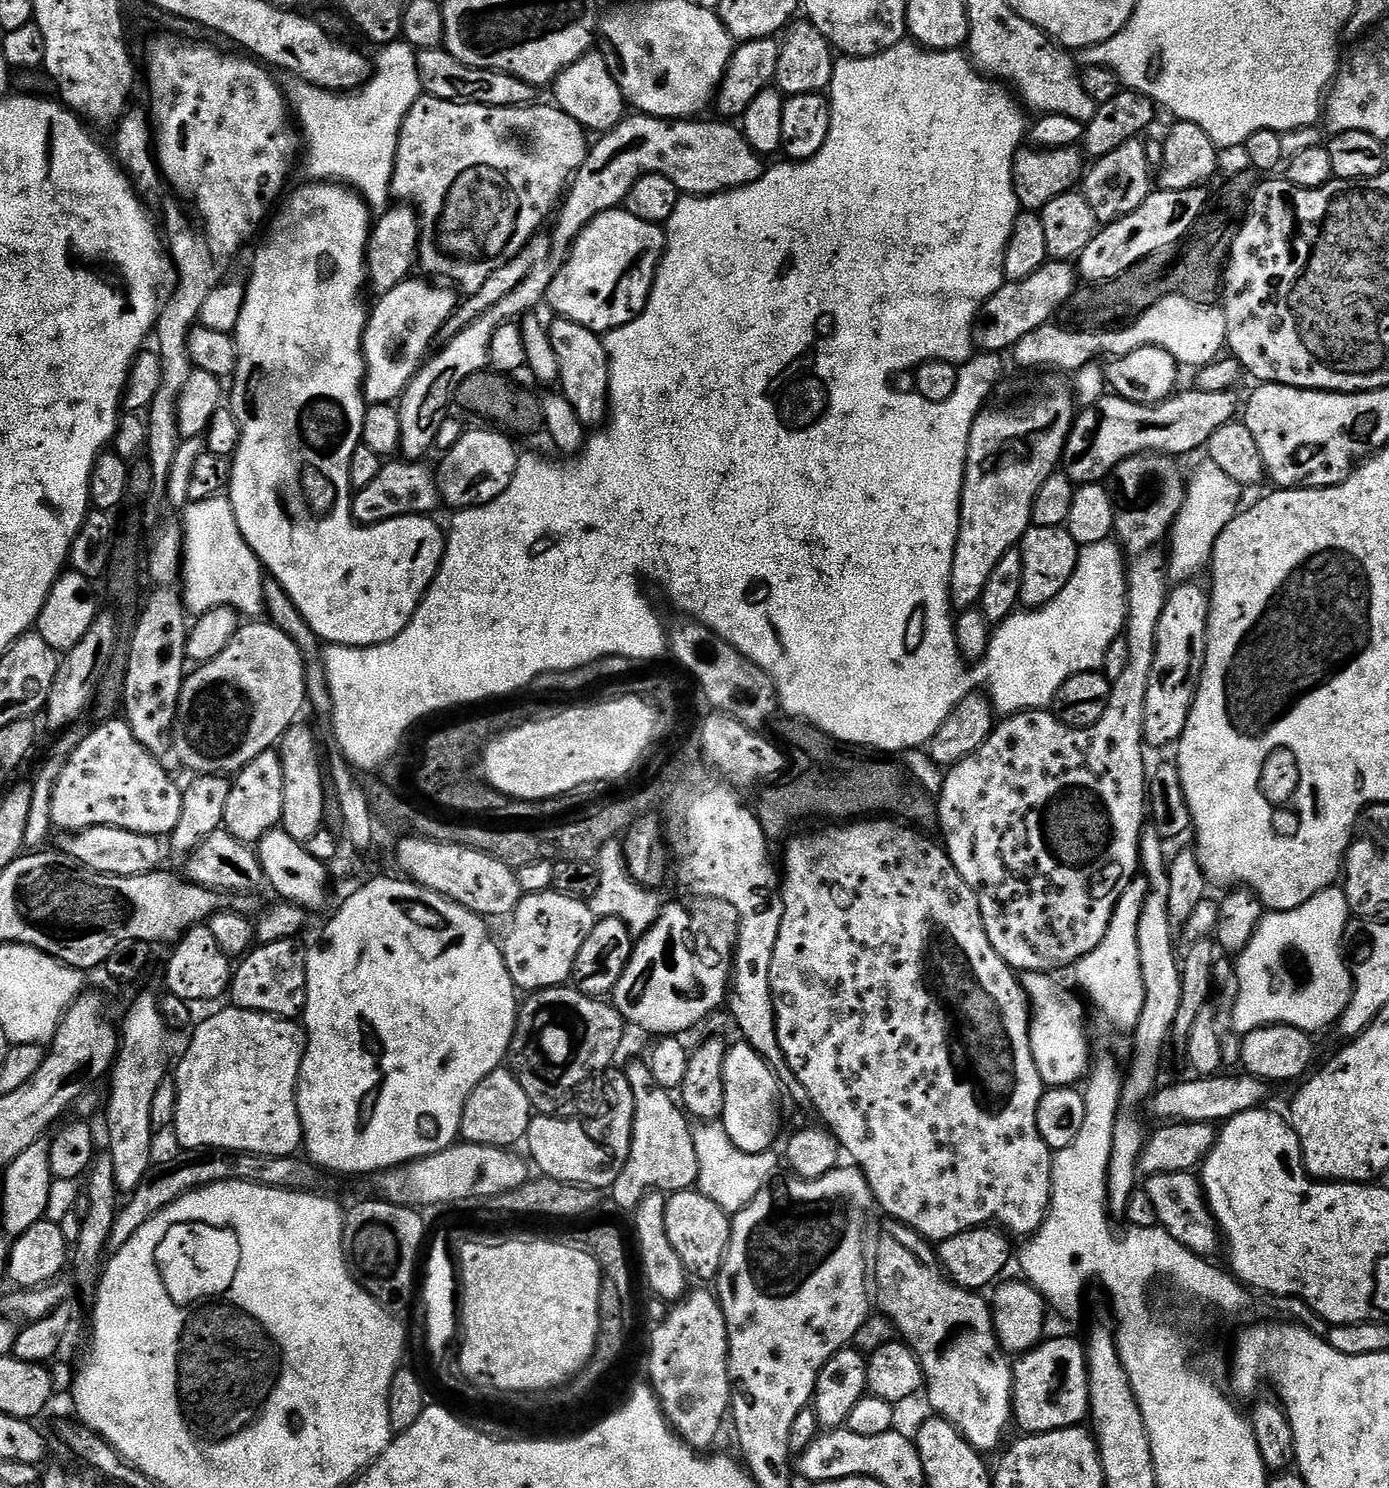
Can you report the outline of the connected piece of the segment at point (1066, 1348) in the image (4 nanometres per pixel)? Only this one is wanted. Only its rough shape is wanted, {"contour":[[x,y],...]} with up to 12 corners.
{"contour":[[1072,1336],[1012,1364],[1024,1434],[1089,1419],[1088,1358]]}

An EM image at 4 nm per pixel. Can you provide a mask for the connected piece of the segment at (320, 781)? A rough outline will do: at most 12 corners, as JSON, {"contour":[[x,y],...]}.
{"contour":[[291,724],[278,745],[282,818],[306,842],[325,827],[322,754]]}

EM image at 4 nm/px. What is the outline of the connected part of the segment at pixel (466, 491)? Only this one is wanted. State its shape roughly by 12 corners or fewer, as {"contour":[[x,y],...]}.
{"contour":[[488,426],[461,431],[435,465],[452,510],[510,486],[518,451]]}

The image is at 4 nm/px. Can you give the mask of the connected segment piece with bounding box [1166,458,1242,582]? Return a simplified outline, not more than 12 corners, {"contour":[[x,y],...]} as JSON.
{"contour":[[1213,460],[1187,477],[1166,572],[1188,582],[1236,517],[1242,485]]}

